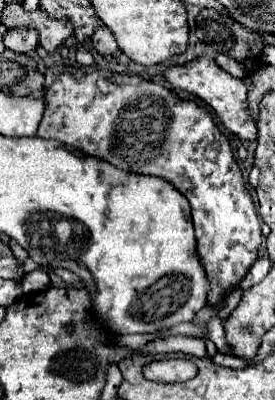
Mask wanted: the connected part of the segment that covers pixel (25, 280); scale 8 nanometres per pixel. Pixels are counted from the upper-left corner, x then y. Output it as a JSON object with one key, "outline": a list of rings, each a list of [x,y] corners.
{"outline":[[[37,269],[37,271],[31,271],[31,273],[23,275],[19,283],[21,283],[23,293],[39,293],[41,289],[47,289],[49,275],[47,275],[47,271]]]}

